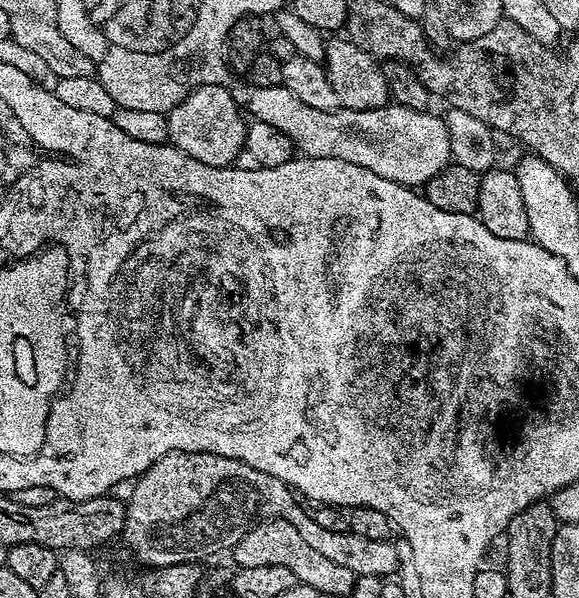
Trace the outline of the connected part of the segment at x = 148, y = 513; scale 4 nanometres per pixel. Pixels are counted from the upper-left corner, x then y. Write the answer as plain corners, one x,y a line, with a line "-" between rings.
171,452
162,459
155,460
135,481
134,492
126,503
124,525
160,524
161,521
179,519
185,512
191,512
192,508
196,508
197,504
204,500
204,496
219,484
224,475
249,475
252,480
256,480
263,503
268,508
272,507
276,511
273,513
279,519
290,522
290,526
294,526
298,534
302,534
302,538
310,542
313,550
318,550
318,554
338,562
338,566
346,566
346,570
354,570
356,576
388,578
397,571
395,546
392,540
374,542
374,538
358,538
358,534
347,530
339,532
318,526
314,518
309,516
309,509
299,504
301,501
294,495
293,489
283,484
277,476
262,470
254,470
241,460
226,458
213,452

